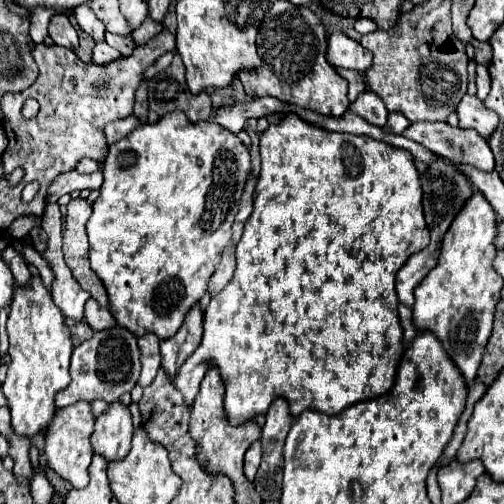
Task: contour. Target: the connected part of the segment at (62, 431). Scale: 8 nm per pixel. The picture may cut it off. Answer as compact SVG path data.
M77 402L75 406L59 408L51 426L45 432L45 456L49 468L55 470L63 480L71 482L73 488L77 490L85 488L89 482L87 468L93 458L93 446L89 438L93 434L93 424L95 424L95 416L91 414L91 406L87 402Z

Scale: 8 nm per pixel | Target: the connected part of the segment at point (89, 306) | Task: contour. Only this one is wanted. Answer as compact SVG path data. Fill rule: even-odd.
M89 298L89 302L85 304L85 322L95 330L107 330L107 328L113 328L117 324L115 316L111 314L111 310L99 306L93 298Z

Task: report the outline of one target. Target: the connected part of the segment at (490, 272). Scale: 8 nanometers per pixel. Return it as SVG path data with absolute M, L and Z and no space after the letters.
M473 190L473 194L465 200L461 212L455 216L455 220L451 222L451 226L441 242L441 252L439 252L435 268L429 270L429 274L415 288L415 306L413 306L415 326L419 330L431 330L439 336L447 354L451 356L455 366L459 366L459 370L463 372L463 378L469 384L473 384L473 380L475 380L475 374L477 374L477 368L481 362L481 354L491 336L493 312L495 312L497 302L501 300L499 292L503 288L503 278L493 268L493 260L497 256L497 246L495 246L497 232L499 232L499 220L497 220L493 206L487 202L483 192Z

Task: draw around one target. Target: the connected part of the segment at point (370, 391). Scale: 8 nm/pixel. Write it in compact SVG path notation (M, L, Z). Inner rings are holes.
M285 114L277 124L269 124L269 128L261 134L261 142L259 142L259 152L261 152L261 174L259 174L259 180L257 180L257 188L255 188L255 198L253 198L253 214L251 218L247 220L245 224L245 230L243 230L243 236L237 244L237 268L235 268L235 274L231 278L231 282L221 290L217 292L207 310L205 310L205 334L203 334L203 342L199 344L199 348L185 360L185 364L179 368L179 372L175 374L175 388L183 394L185 398L185 406L191 406L195 394L197 394L197 388L199 388L199 382L207 370L209 364L215 364L219 366L219 372L221 372L221 378L223 378L223 384L225 384L225 397L224 397L224 408L225 414L227 414L227 419L234 426L238 426L245 423L245 420L251 420L255 418L255 414L265 414L269 404L273 402L275 396L283 397L289 402L290 412L293 417L299 416L303 410L307 408L313 408L313 410L319 410L319 412L325 412L325 414L339 414L343 408L355 404L355 402L361 402L365 400L365 393L369 395L369 398L377 398L379 394L385 394L391 386L393 386L393 380L395 380L395 370L399 366L399 360L401 360L401 354L403 354L403 330L401 330L401 324L399 324L399 314L397 314L397 306L399 306L399 300L397 300L397 292L395 292L395 274L397 270L403 266L403 262L415 252L415 250L421 250L423 246L427 246L429 242L429 228L425 224L425 216L423 216L423 188L421 188L421 172L417 170L415 166L415 158L411 156L411 152L407 150L401 150L401 148L395 148L383 140L375 140L371 136L355 136L355 134L339 134L339 132L329 132L329 130L323 130L315 124L309 124L305 120L301 120L297 114Z

